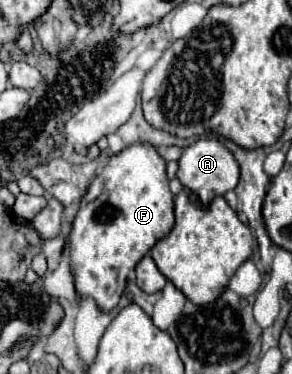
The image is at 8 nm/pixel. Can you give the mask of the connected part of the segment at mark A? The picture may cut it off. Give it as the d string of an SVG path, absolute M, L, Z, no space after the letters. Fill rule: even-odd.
M201 139L183 151L183 155L179 159L177 179L203 205L209 205L217 195L225 195L227 191L235 189L235 185L239 181L239 165L233 159L233 155L217 139Z

